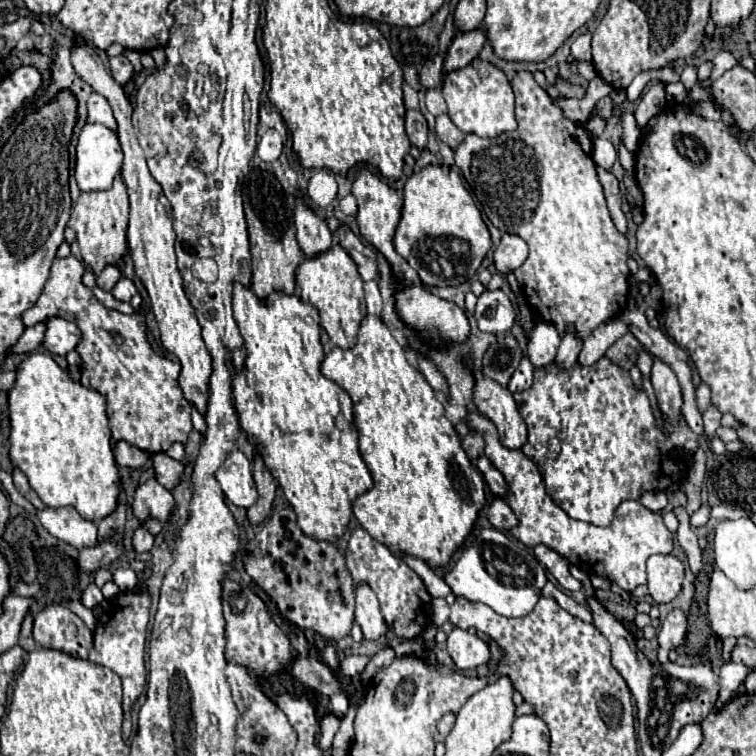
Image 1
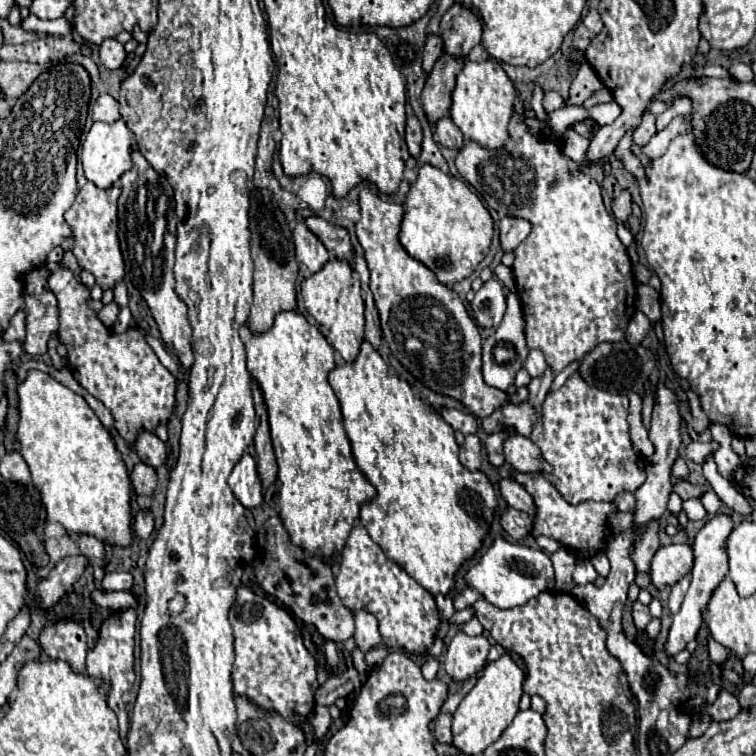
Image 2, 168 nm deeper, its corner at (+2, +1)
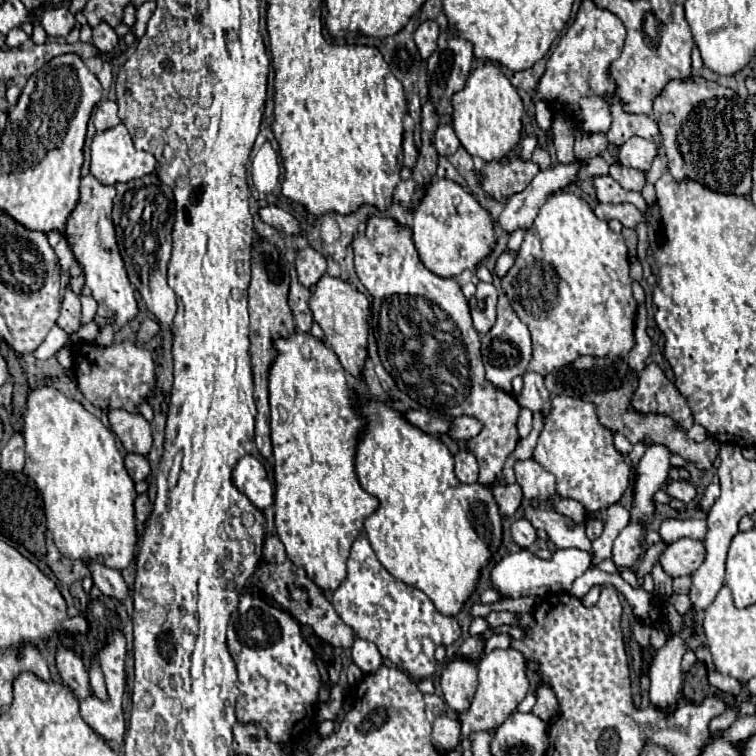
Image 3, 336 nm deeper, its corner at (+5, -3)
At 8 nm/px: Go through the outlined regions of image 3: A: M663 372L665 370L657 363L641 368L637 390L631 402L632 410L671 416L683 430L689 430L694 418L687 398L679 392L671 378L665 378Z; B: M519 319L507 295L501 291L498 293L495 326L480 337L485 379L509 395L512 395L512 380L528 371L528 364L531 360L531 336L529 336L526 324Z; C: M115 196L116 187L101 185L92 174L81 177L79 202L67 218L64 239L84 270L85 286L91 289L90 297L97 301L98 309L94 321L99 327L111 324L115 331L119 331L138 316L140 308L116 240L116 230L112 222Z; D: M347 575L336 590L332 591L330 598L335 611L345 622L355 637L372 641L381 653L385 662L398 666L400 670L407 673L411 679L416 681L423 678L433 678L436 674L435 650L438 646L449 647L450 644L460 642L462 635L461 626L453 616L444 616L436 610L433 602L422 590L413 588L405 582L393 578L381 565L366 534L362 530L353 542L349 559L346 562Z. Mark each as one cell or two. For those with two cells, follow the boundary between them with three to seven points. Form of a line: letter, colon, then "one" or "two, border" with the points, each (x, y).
A: one
B: one
C: one
D: one

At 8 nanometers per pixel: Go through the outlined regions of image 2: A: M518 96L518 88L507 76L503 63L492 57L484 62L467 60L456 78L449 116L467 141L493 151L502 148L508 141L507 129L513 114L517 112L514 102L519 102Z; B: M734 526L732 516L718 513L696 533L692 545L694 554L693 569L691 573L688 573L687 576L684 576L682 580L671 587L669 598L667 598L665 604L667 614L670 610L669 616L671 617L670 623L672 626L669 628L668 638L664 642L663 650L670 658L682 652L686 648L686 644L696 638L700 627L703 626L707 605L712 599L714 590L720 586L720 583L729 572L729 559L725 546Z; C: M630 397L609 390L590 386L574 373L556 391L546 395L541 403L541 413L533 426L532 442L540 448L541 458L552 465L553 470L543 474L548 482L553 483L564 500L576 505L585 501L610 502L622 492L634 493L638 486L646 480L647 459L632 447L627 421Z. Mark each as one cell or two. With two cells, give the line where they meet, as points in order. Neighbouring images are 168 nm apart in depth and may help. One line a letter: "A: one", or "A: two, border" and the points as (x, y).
A: one
B: two, border (691, 573), (689, 585), (679, 610), (670, 616)
C: one

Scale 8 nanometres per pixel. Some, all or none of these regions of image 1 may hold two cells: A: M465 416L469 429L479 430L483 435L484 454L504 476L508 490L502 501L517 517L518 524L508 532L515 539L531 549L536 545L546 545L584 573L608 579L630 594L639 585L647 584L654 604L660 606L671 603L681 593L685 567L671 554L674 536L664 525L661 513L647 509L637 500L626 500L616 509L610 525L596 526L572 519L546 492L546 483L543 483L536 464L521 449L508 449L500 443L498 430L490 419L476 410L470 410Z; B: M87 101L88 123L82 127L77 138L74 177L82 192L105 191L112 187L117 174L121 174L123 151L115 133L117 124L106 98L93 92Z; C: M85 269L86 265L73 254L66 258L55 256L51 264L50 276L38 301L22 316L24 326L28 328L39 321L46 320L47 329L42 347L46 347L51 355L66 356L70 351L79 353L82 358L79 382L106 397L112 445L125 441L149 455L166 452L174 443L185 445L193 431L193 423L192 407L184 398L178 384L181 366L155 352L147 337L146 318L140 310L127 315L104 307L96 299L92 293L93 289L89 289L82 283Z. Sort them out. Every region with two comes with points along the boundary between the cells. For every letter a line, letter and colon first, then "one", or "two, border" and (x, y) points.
A: two, border (671, 554), (656, 553), (646, 561), (647, 583)
B: two, border (88, 123), (104, 124), (114, 132)
C: two, border (46, 320), (55, 315), (69, 320), (77, 327), (81, 338), (75, 346), (75, 350)

